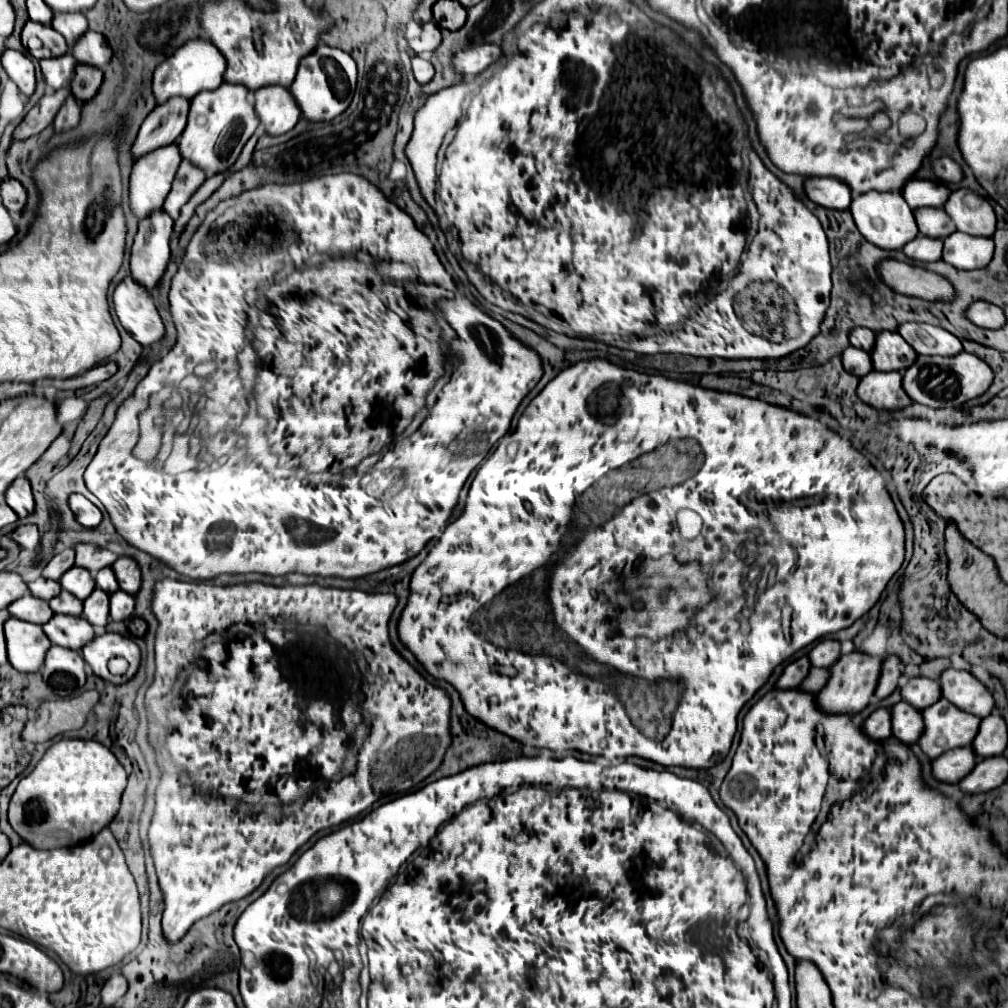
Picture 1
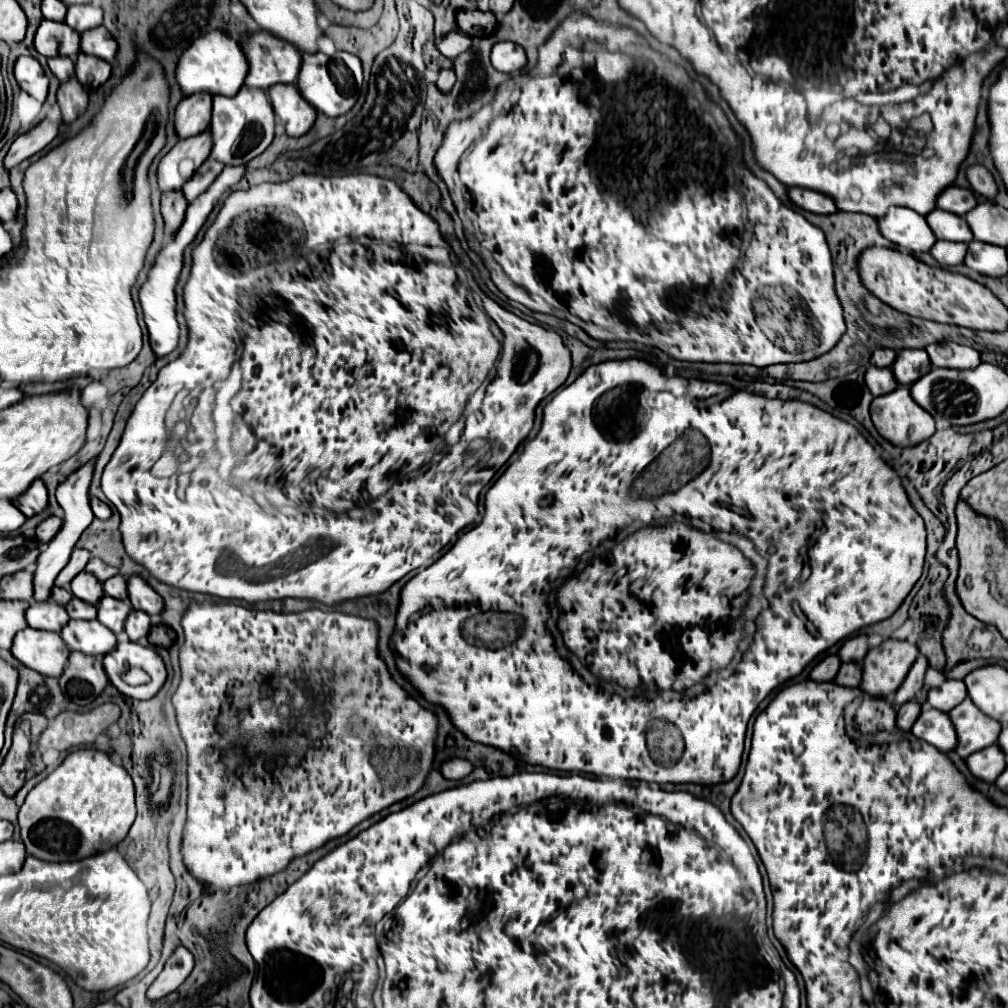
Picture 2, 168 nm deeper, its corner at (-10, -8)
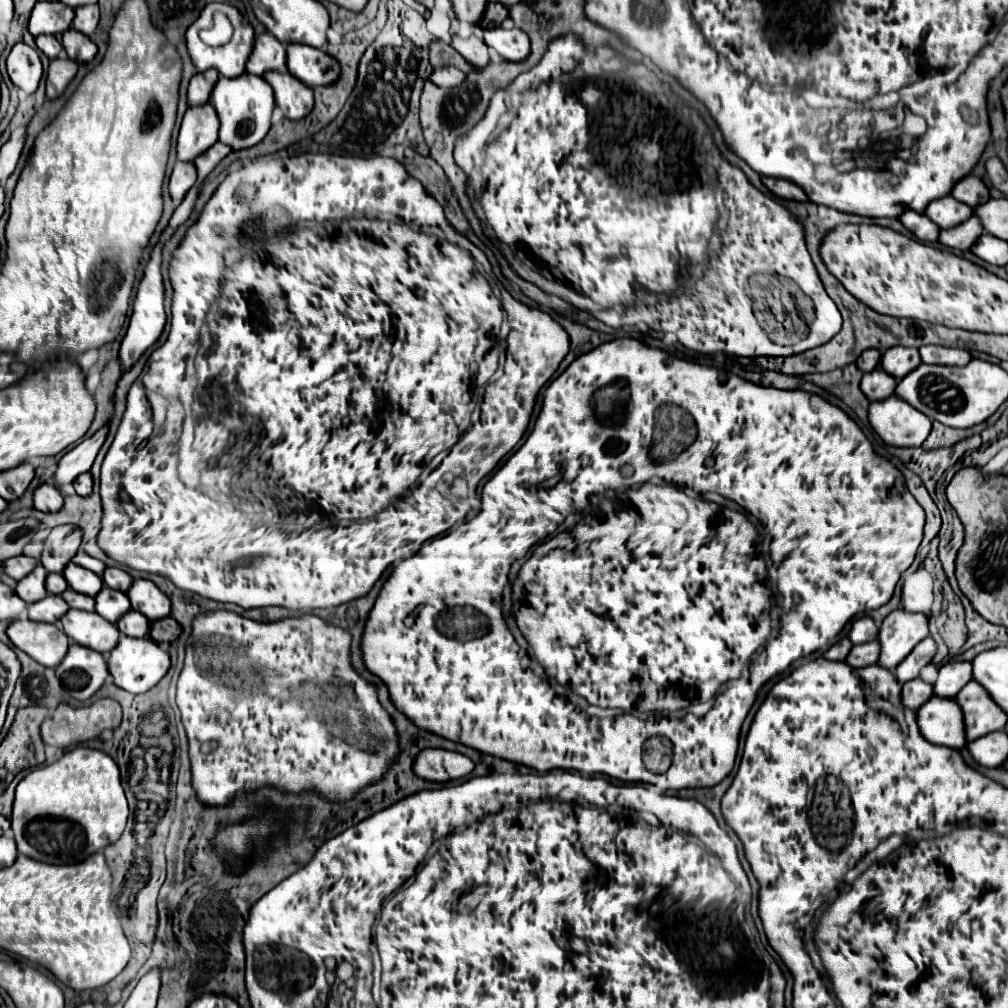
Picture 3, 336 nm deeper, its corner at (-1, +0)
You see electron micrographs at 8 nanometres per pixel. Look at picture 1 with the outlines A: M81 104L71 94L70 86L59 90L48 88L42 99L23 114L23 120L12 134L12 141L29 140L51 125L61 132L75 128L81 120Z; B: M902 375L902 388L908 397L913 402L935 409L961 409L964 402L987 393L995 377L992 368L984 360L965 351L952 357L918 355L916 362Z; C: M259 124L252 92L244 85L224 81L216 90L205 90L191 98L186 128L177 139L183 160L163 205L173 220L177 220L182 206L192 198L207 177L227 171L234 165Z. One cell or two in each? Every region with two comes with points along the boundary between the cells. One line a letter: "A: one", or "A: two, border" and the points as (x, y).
A: two, border (70, 92), (55, 113), (52, 125)
B: one
C: two, border (183, 159), (189, 159), (206, 177)

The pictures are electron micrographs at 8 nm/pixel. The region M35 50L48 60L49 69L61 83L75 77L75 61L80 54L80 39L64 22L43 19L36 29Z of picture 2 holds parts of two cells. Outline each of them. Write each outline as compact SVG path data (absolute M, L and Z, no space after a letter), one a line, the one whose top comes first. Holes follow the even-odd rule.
M43 19L35 34L34 46L40 55L46 58L68 57L77 61L81 52L81 35L67 27L64 22Z
M57 56L47 59L49 69L61 83L66 83L75 77L75 61L71 58Z

